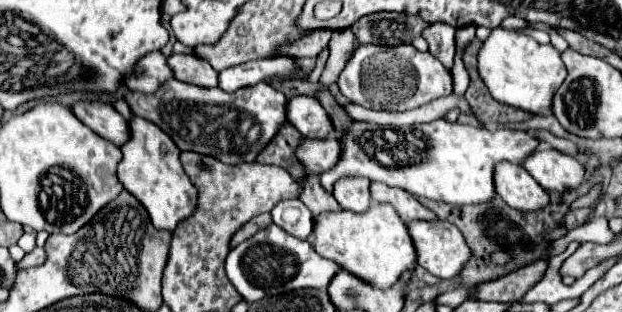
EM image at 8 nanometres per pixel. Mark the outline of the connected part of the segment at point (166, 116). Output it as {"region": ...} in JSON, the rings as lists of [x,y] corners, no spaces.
{"region":[[[171,79],[153,95],[127,93],[125,101],[137,117],[163,129],[181,151],[211,155],[227,165],[253,163],[259,151],[263,151],[287,123],[287,97],[269,83],[257,83],[241,87],[235,93],[225,93],[219,87],[207,89]]]}

